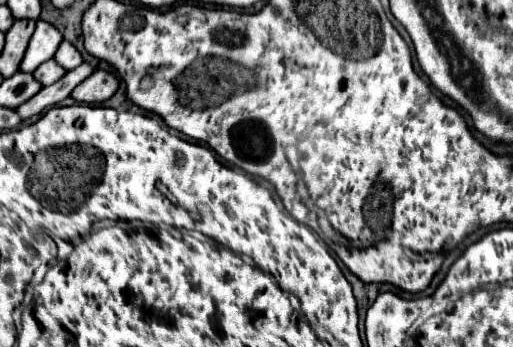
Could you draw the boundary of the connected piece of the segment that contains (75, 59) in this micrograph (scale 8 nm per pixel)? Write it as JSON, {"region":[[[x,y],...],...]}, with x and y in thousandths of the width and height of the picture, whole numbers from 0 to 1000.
{"region":[[[121,115],[121,127],[113,133],[113,144],[109,144],[109,156],[105,156],[105,173],[109,173],[125,202],[140,202],[140,196],[148,196],[148,190],[160,184],[156,150],[152,150],[136,121],[129,121],[129,115]]]}

